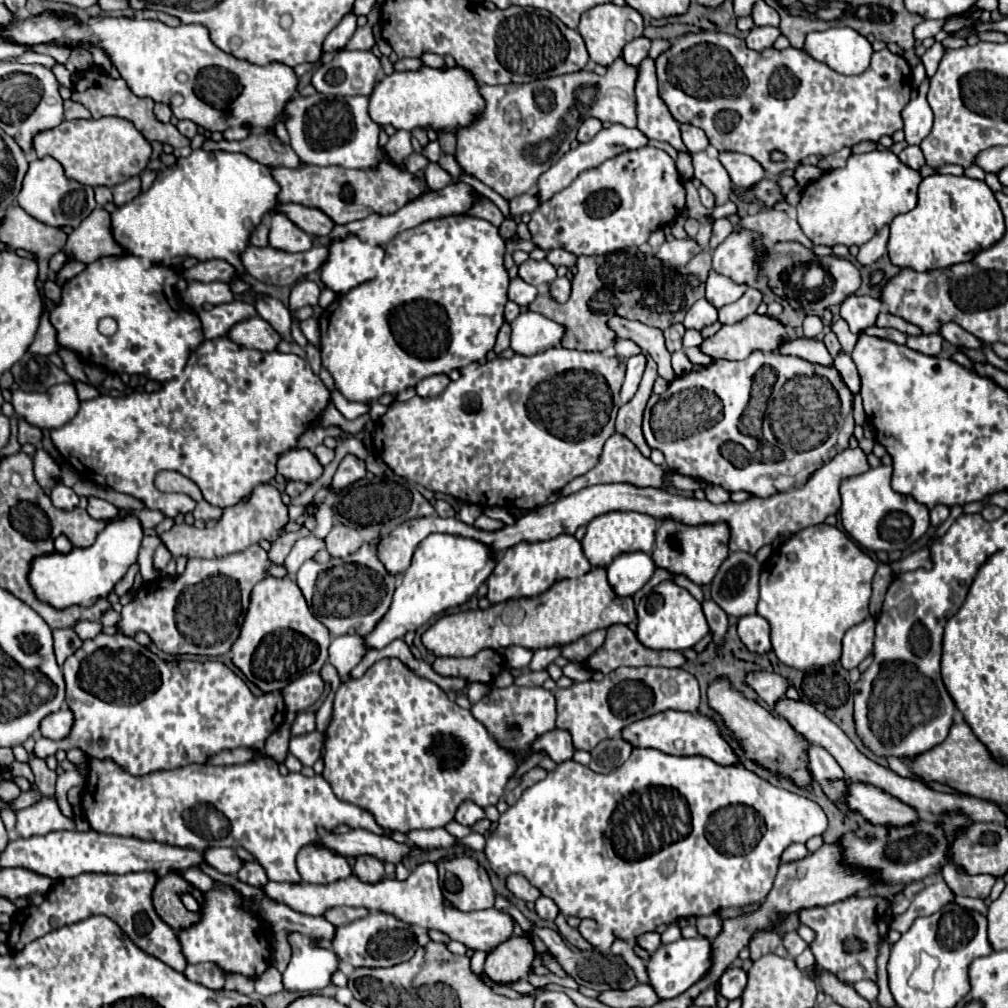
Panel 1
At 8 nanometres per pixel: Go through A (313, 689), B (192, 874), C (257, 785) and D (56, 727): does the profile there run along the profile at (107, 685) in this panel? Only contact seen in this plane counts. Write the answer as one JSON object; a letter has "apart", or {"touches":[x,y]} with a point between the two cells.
{"A":{"touches":[283,701]},"B":"apart","C":{"touches":[143,775]},"D":{"touches":[68,732]}}

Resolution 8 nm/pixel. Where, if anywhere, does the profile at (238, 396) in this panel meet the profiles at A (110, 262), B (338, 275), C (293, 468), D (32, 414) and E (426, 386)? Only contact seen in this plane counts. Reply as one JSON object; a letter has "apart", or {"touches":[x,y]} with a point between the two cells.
{"A":{"touches":[184,366]},"B":"apart","C":{"touches":[280,456]},"D":{"touches":[68,420]},"E":"apart"}

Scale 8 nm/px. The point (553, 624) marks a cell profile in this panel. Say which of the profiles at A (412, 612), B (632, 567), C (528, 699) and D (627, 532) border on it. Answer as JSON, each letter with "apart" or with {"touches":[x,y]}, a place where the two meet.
{"A":{"touches":[443,614]},"B":{"touches":[612,588]},"C":"apart","D":{"touches":[599,566]}}

